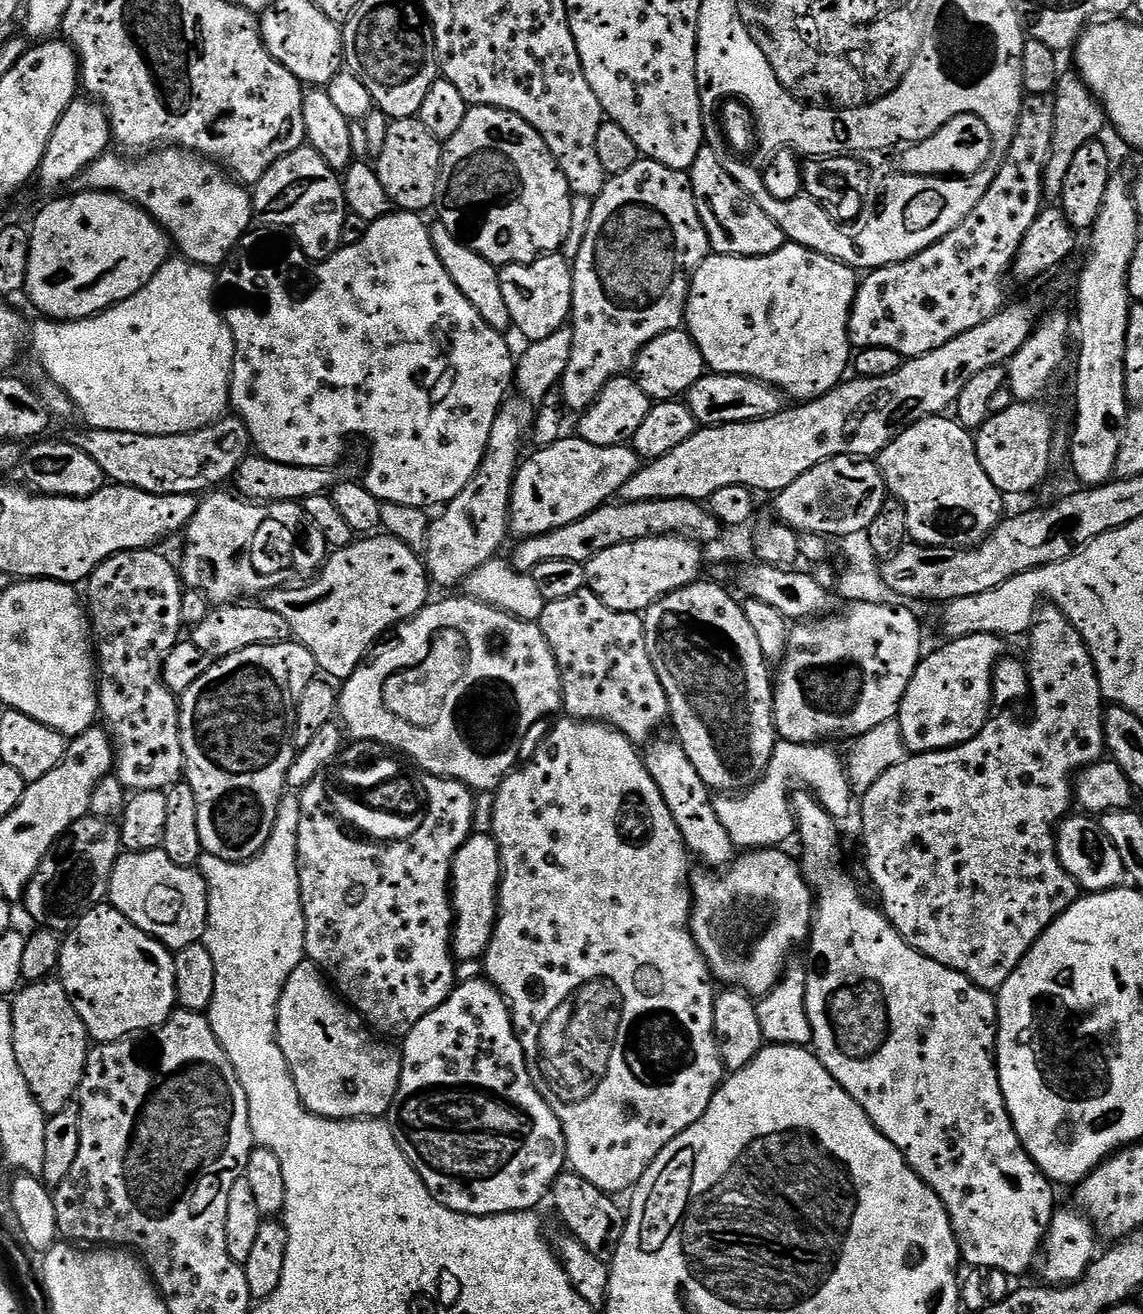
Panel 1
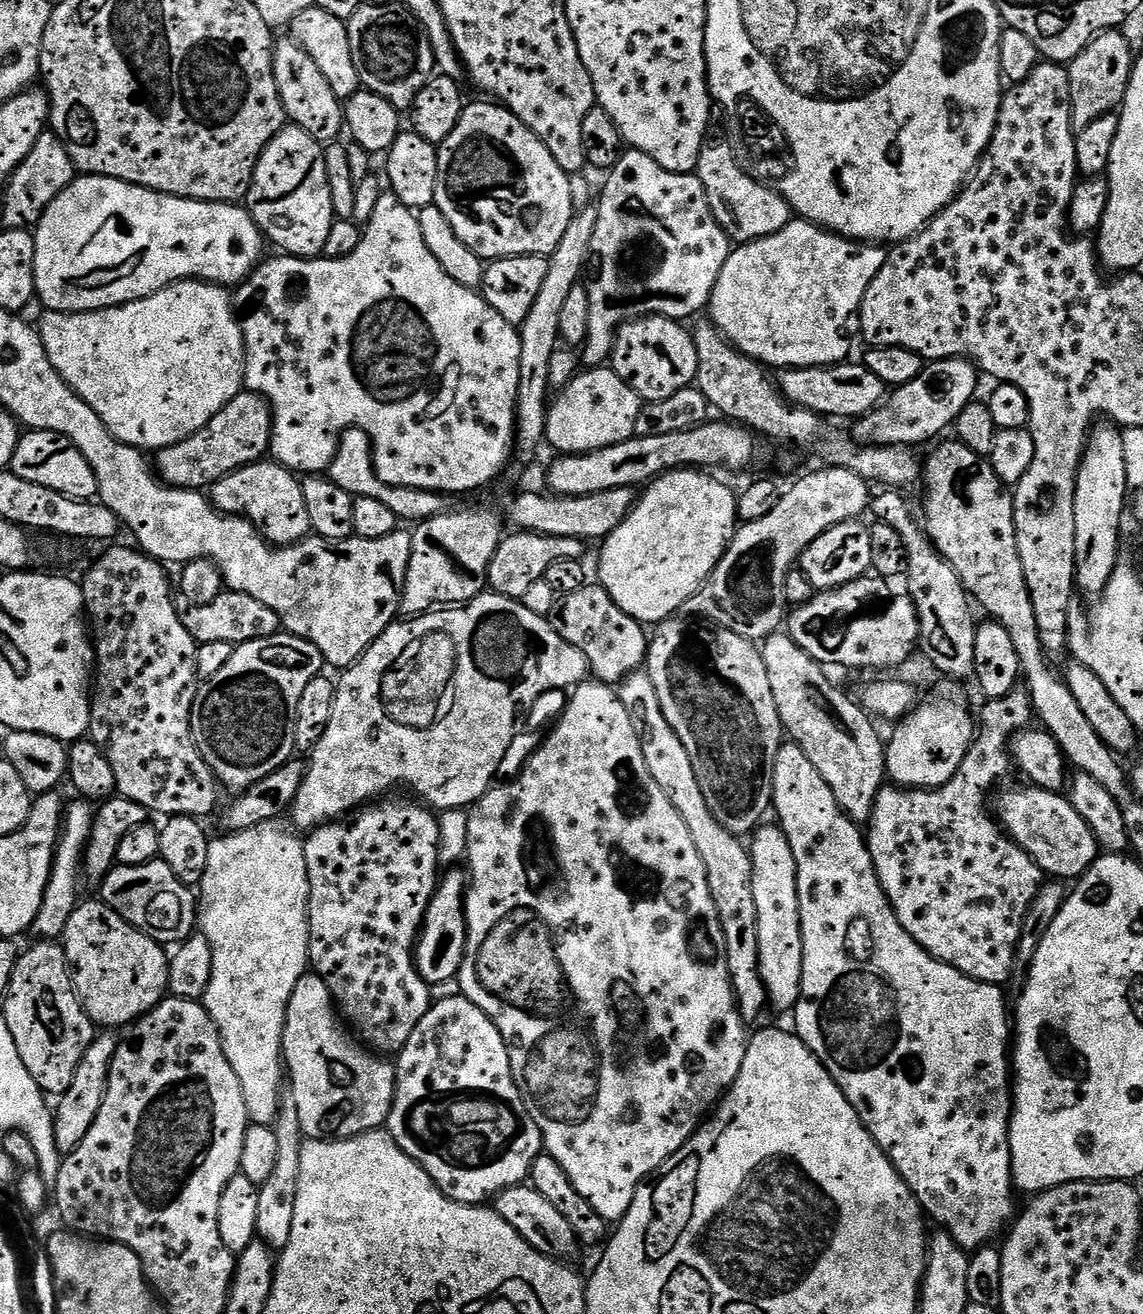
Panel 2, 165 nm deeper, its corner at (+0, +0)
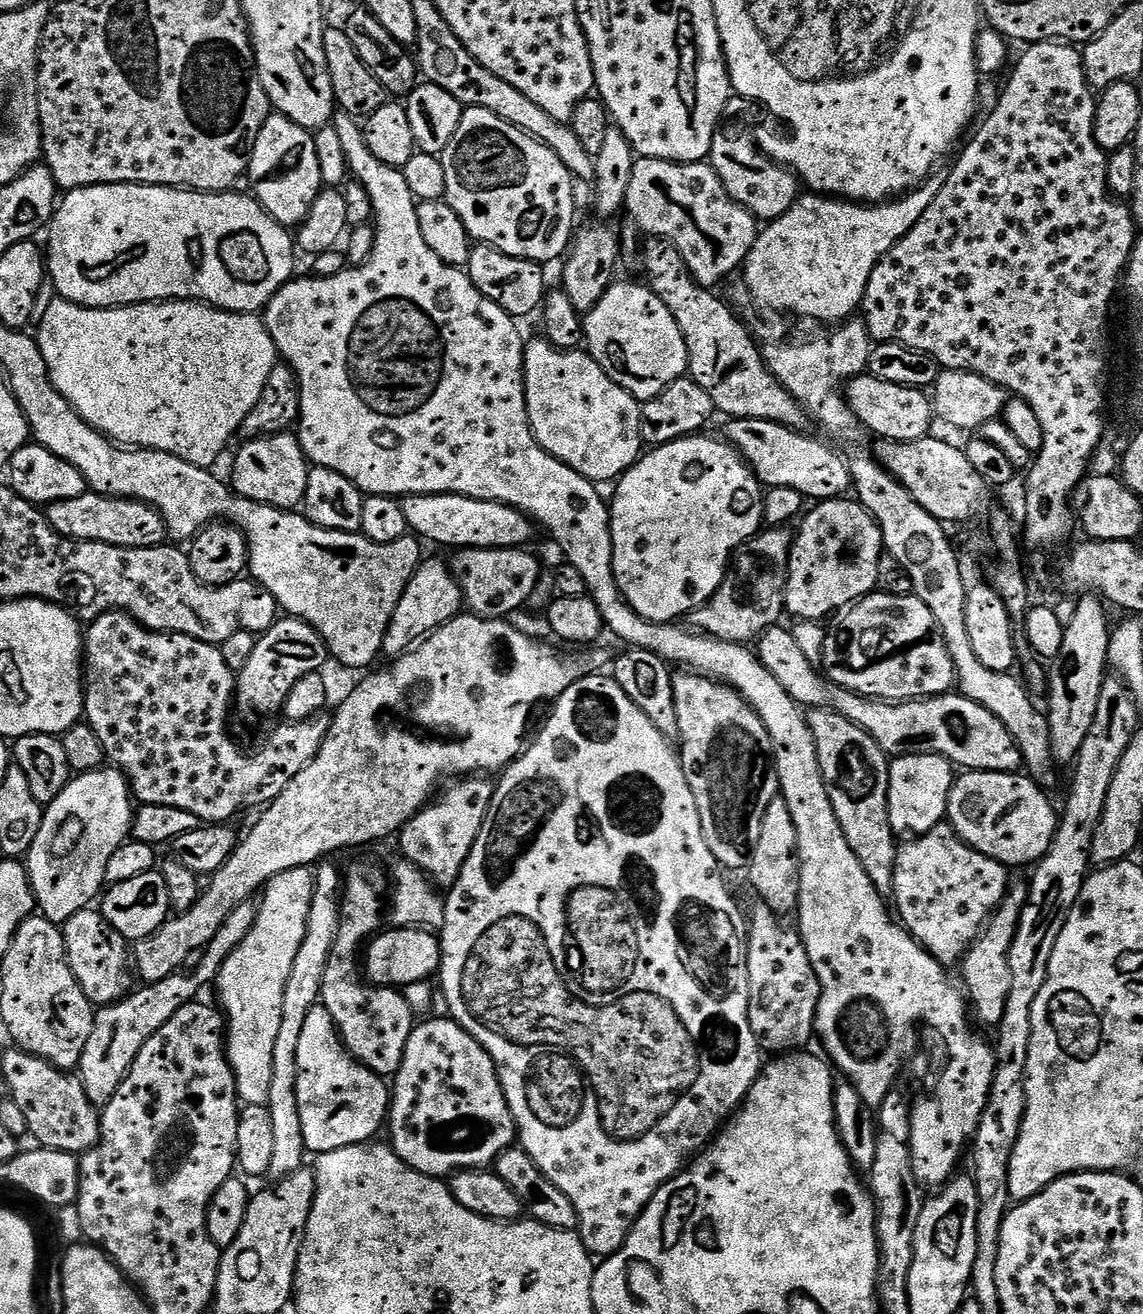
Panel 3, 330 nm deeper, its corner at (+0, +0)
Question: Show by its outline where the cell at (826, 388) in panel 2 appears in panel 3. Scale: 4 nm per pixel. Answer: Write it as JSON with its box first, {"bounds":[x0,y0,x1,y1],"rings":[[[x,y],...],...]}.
{"bounds":[846,374,933,440],"rings":[[[865,374],[850,381],[846,395],[848,405],[865,429],[871,435],[873,432],[873,437],[882,440],[921,440],[933,431],[933,401],[925,389],[894,386],[894,382],[882,382],[882,378]]]}

